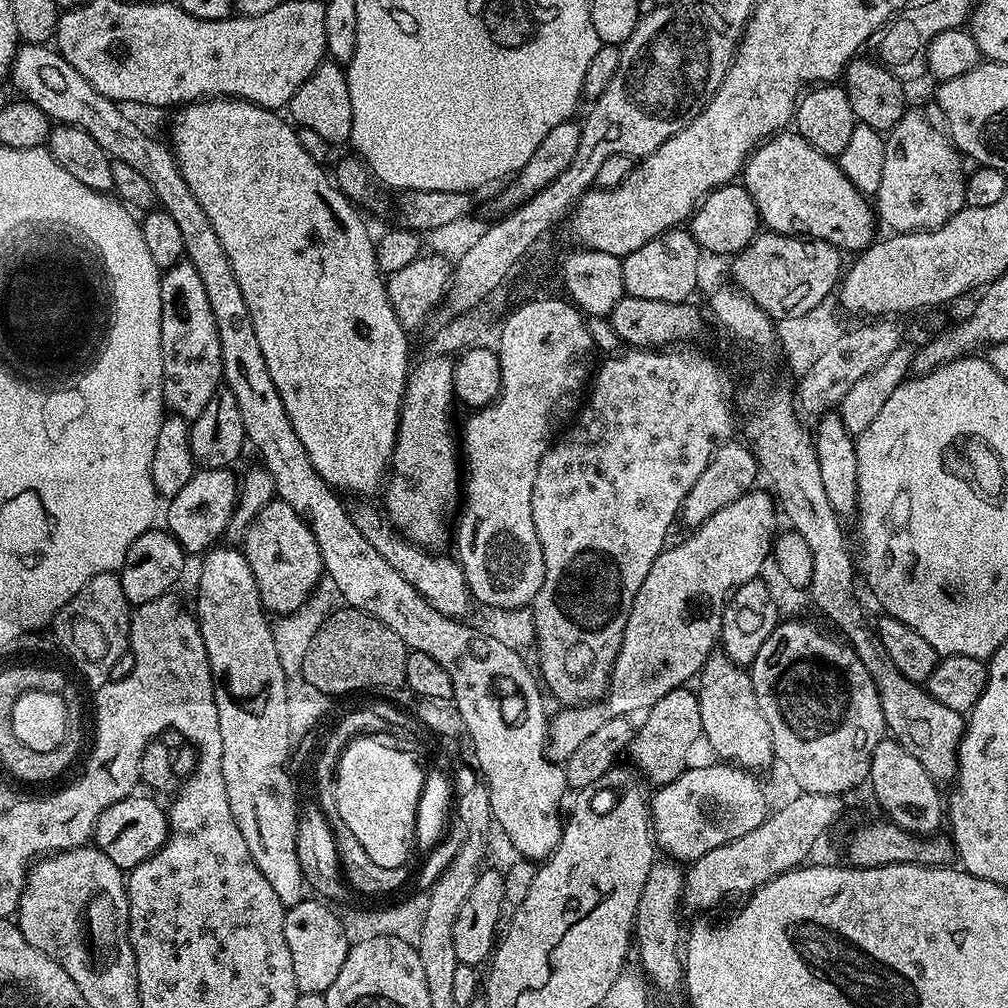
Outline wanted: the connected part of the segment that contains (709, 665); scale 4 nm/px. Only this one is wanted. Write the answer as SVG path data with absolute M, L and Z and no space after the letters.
M713 654L704 663L698 677L698 695L702 710L702 736L717 752L721 761L745 770L768 768L774 764L770 725L754 698L752 673L747 667L734 663L728 656Z

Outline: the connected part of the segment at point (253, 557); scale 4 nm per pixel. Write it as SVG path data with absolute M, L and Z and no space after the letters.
M274 498L264 506L254 518L254 522L250 522L244 535L242 551L246 562L250 562L250 570L254 570L254 582L259 588L260 601L269 613L274 612L273 615L276 616L292 614L300 609L324 575L321 551L318 542L314 540L313 532L301 516L279 498Z

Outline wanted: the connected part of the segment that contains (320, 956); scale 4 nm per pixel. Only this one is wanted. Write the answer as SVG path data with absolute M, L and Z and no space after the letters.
M305 898L291 905L284 913L286 946L290 946L290 962L294 962L294 982L296 991L300 994L323 994L332 985L334 978L338 978L342 962L346 962L350 943L344 932L343 922L327 906L329 907L327 903L319 899Z

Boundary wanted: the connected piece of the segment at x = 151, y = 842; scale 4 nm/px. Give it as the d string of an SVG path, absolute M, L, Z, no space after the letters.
M133 794L122 798L118 802L114 802L114 806L104 809L104 812L98 818L96 823L96 831L94 833L95 847L102 849L106 854L106 858L110 858L114 862L114 866L118 866L122 870L131 870L137 868L142 862L146 862L146 858L150 858L158 849L164 845L168 837L168 814L163 807L159 808L153 797L140 796L141 794Z

